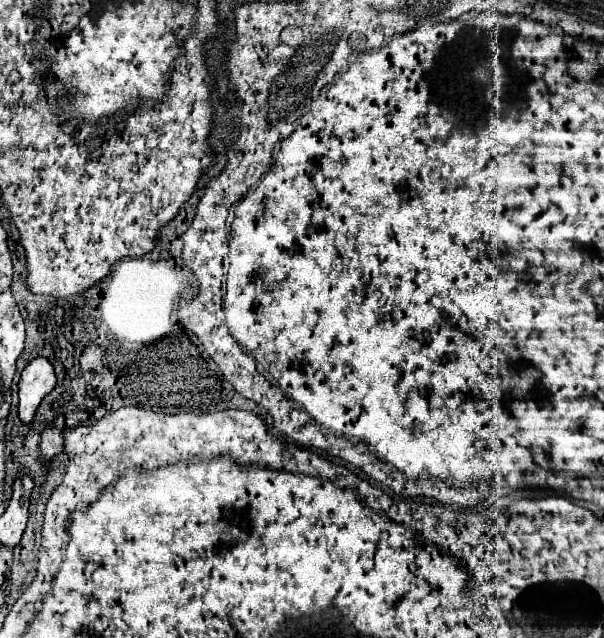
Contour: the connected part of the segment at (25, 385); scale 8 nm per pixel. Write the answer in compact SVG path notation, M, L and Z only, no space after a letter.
M35 357L21 373L19 381L19 417L31 423L41 399L55 387L53 365L45 357Z

